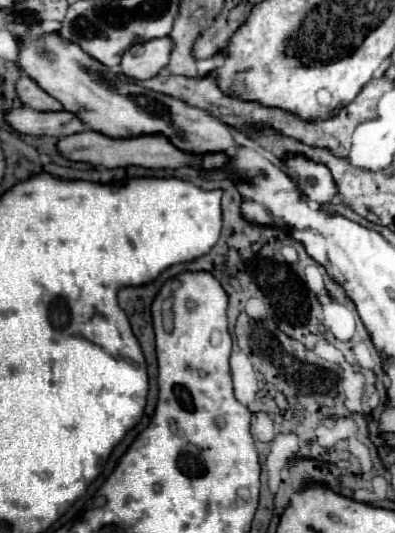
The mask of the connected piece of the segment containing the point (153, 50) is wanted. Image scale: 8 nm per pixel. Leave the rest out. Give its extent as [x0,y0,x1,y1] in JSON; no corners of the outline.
[118,37,172,81]

